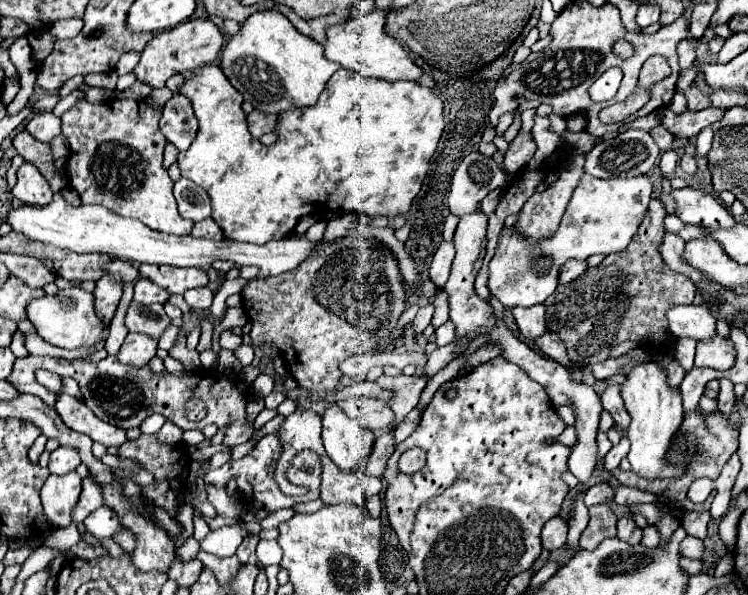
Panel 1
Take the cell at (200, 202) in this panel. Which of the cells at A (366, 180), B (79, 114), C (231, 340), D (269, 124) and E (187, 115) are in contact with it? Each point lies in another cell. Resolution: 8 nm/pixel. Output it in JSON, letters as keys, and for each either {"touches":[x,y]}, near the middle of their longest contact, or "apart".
{"A":{"touches":[204,189]},"B":{"touches":[177,206]},"C":"apart","D":"apart","E":"apart"}

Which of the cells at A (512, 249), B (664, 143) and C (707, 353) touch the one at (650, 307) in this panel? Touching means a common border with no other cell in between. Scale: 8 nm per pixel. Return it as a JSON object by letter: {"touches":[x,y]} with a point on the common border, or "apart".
{"A":{"touches":[636,232]},"B":"apart","C":"apart"}

